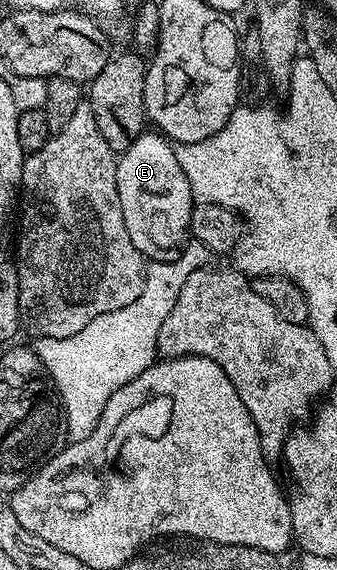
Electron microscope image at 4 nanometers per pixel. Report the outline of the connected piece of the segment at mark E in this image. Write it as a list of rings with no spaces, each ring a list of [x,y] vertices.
[[[151,131],[141,132],[126,151],[119,153],[116,162],[118,198],[122,202],[122,218],[126,222],[130,242],[134,242],[134,246],[138,246],[138,250],[149,261],[174,260],[189,239],[194,201],[186,173],[182,171],[182,166],[178,166],[175,147],[163,135]]]

